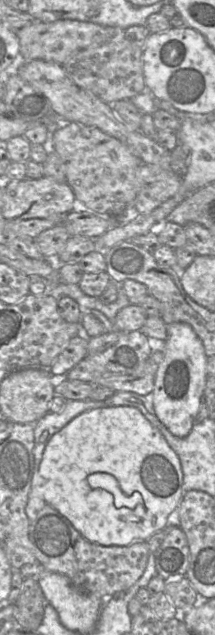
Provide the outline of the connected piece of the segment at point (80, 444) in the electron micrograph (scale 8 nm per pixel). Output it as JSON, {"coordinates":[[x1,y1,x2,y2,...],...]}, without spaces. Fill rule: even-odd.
{"coordinates":[[127,406,92,409,72,419,47,442,40,462,39,474,42,478,43,497,46,503,65,516,83,538,93,544,99,544,101,546,128,546,131,543,147,542,149,537,155,532,161,531,168,525,170,514,177,510,184,494,183,472,178,455,169,446,160,431,152,426,138,409],[95,473,112,477,100,479,100,487,102,489,92,489,88,483,88,477]]}

